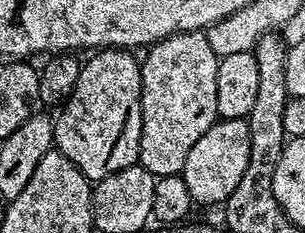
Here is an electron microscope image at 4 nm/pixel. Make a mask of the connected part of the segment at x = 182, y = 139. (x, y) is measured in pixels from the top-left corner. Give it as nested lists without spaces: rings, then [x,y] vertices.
[[[181,31],[153,44],[141,60],[142,132],[138,158],[153,175],[181,172],[192,145],[208,133],[218,119],[216,69],[219,57],[212,53],[205,31]]]

